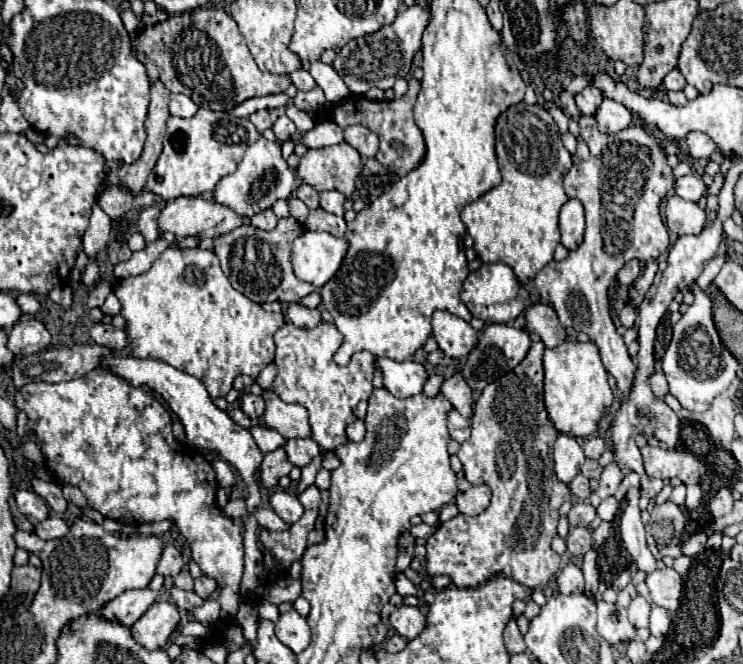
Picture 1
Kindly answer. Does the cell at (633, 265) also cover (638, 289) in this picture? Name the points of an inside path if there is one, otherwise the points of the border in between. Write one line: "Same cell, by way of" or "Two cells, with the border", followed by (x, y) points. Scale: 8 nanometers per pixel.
Two cells, with the border (630, 287), (641, 276), (643, 266)

